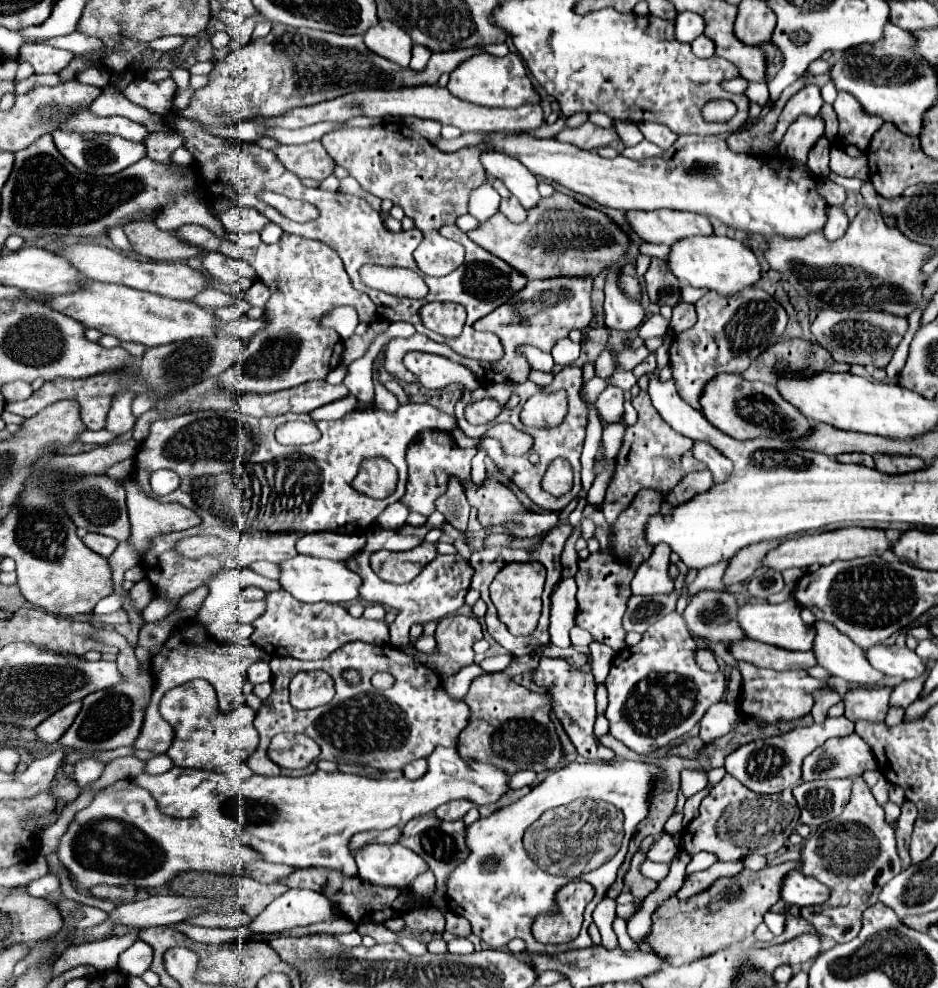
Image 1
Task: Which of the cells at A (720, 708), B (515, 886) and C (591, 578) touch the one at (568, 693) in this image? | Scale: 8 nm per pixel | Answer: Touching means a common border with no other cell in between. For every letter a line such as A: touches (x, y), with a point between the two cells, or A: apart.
A: apart
B: touches (598, 759)
C: apart

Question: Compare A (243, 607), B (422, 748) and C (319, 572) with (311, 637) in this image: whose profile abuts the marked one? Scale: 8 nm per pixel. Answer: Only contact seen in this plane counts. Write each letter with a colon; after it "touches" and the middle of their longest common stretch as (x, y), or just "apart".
A: touches (261, 614)
B: touches (357, 640)
C: touches (307, 602)

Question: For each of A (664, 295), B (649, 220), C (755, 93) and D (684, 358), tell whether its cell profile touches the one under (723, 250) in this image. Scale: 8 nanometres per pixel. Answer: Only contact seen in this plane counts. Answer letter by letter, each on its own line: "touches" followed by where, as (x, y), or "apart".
A: touches (672, 272)
B: touches (691, 236)
C: apart
D: touches (730, 295)

